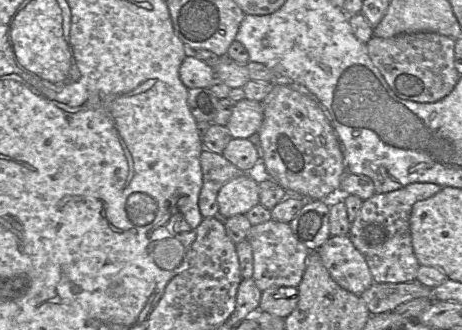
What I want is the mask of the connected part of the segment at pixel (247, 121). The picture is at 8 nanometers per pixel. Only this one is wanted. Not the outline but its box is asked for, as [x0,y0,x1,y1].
[226,98,263,138]

